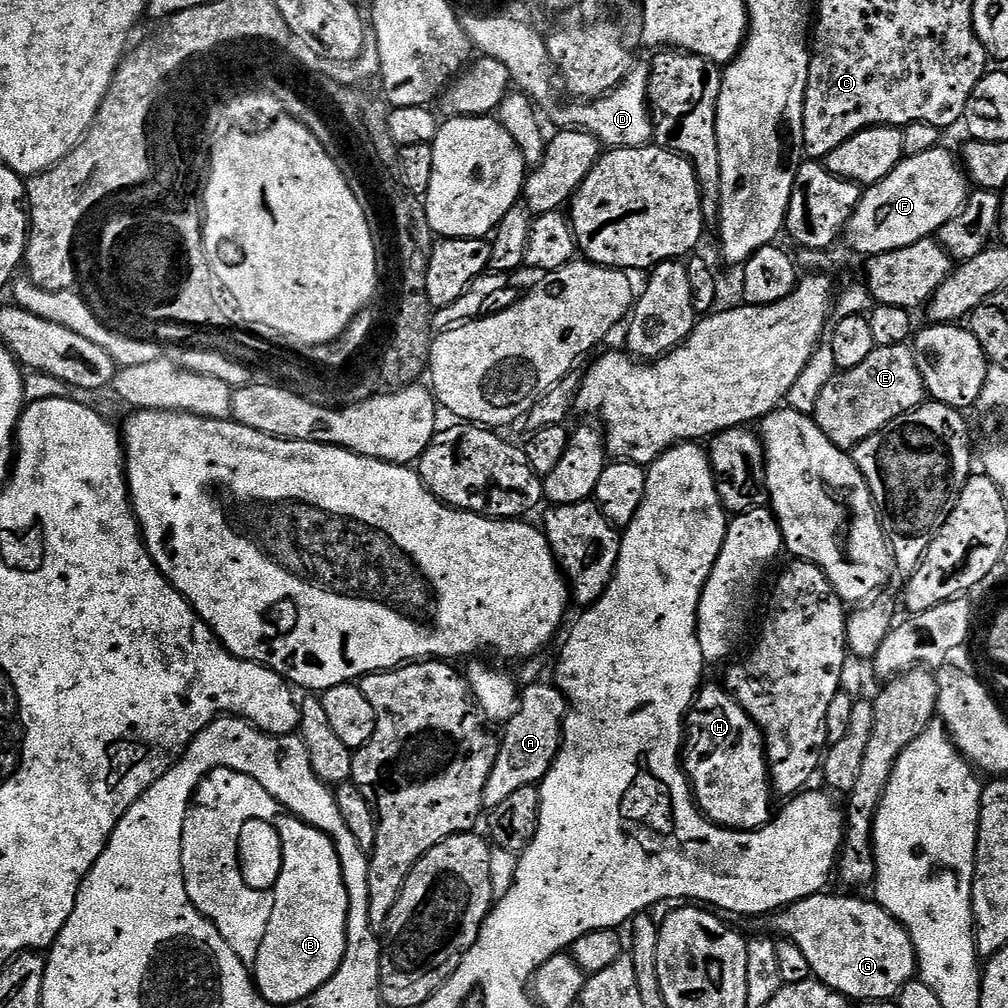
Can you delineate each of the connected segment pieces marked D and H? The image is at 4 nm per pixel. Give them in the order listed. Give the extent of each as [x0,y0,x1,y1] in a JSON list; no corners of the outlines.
[[552,63,653,148],[686,683,774,832]]

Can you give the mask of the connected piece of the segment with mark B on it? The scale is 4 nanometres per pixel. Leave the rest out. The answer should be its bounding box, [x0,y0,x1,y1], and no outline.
[254,814,348,1005]

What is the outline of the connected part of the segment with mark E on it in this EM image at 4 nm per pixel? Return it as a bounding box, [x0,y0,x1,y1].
[814,344,925,450]

